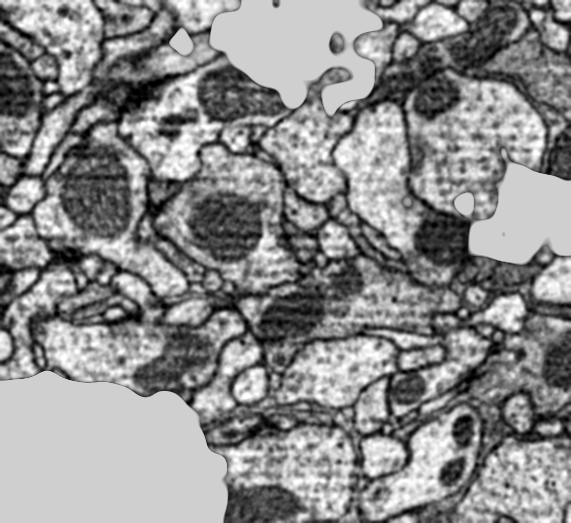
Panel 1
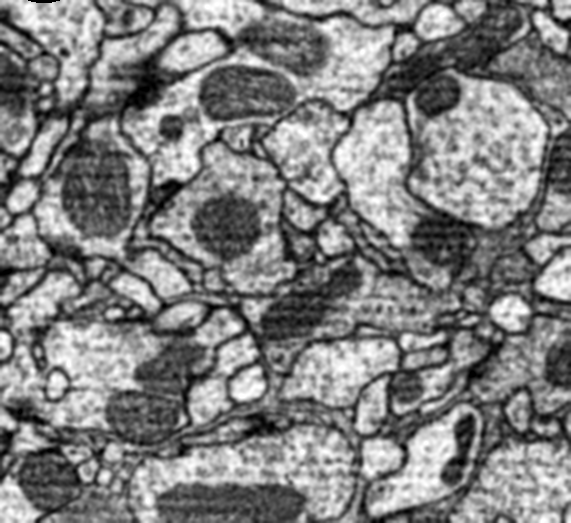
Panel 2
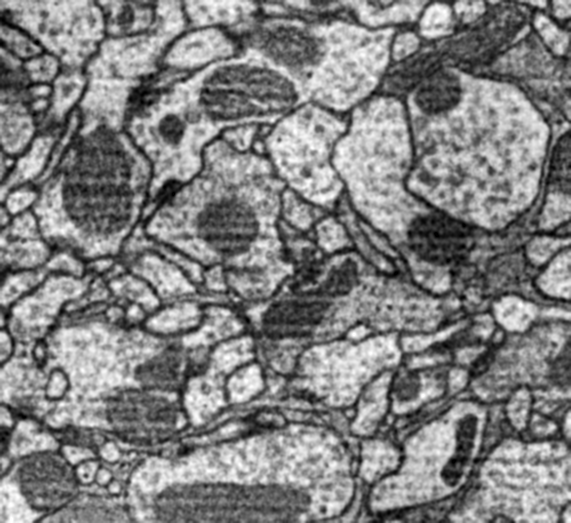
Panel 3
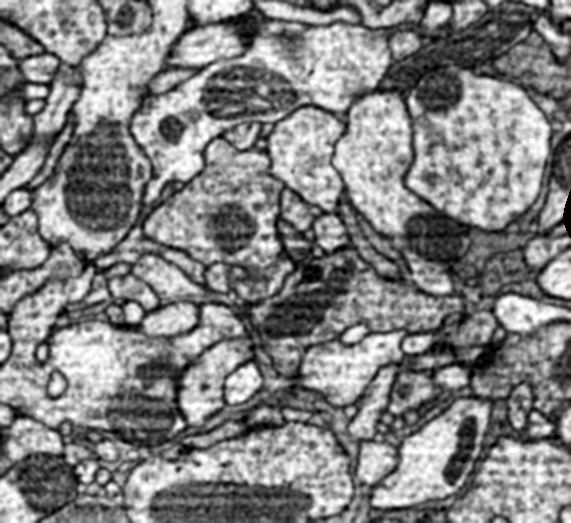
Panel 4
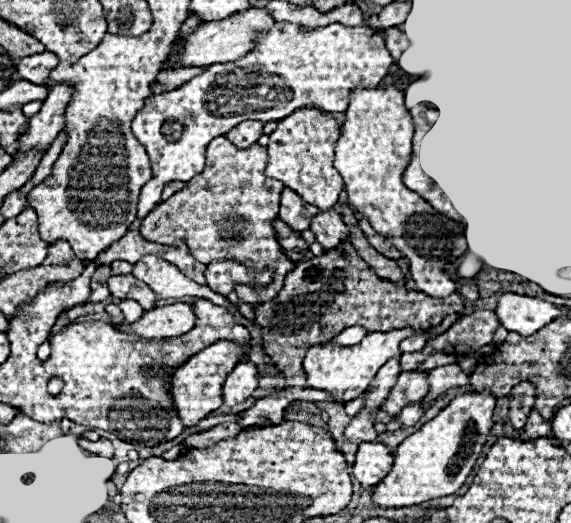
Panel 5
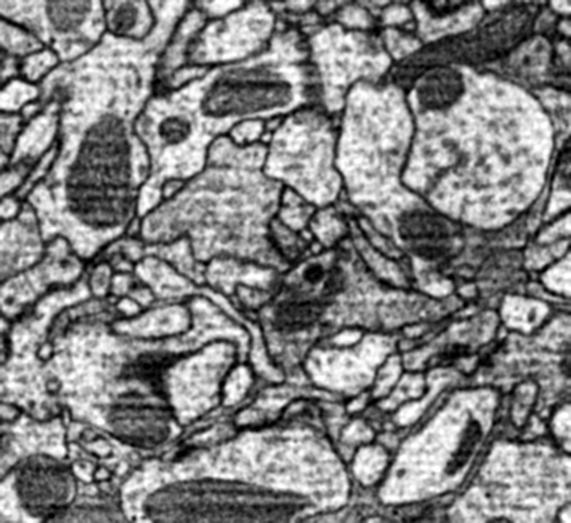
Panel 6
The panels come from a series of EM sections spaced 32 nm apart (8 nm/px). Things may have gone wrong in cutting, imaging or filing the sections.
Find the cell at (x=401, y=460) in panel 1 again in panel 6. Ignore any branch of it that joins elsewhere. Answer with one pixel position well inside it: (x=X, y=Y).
(x=372, y=462)

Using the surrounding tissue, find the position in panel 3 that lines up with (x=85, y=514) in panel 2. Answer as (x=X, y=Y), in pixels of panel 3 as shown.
(x=85, y=514)

